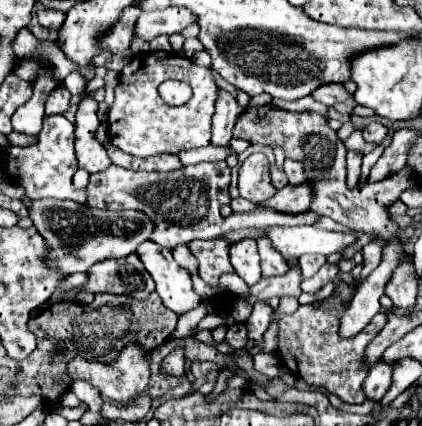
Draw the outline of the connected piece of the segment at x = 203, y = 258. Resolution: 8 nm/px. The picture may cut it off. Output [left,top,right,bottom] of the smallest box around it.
[189,237,233,289]

